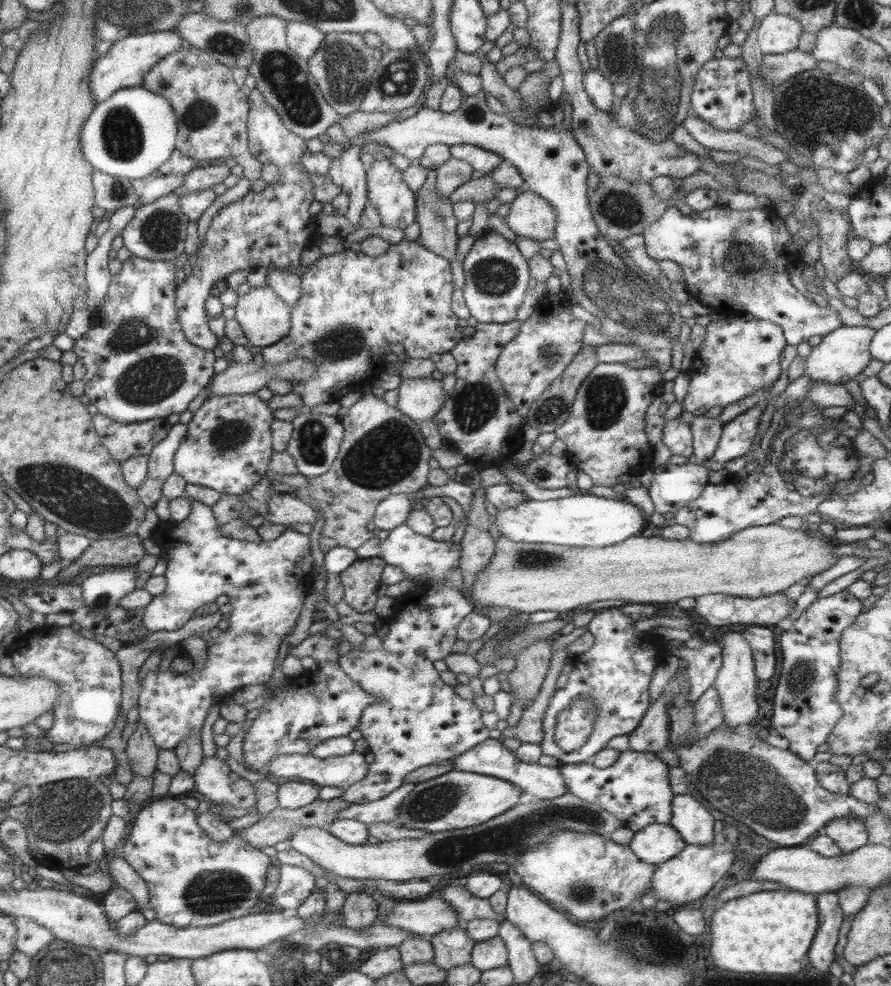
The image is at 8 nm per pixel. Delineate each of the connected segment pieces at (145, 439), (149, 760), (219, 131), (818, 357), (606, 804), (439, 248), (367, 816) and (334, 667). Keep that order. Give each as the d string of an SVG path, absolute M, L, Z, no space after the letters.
M100 413L92 416L92 422L101 446L117 463L135 454L148 455L172 425L172 419L168 418L123 424Z
M141 720L135 722L133 734L126 743L126 758L132 775L151 777L156 771L158 747L152 742Z
M186 44L179 50L166 54L161 58L143 77L140 86L145 90L151 90L155 94L165 98L175 114L177 122L177 139L175 149L185 156L191 156L193 160L200 163L210 163L226 159L232 163L242 166L243 176L252 184L254 180L261 179L260 163L251 153L247 146L248 130L246 120L248 113L248 102L246 91L237 87L231 77L231 70L225 64L220 64L213 55L205 50L199 50Z
M839 326L832 332L825 334L821 338L821 342L811 349L809 355L804 360L805 371L804 375L808 376L812 380L819 380L819 382L829 382L831 384L845 383L848 380L853 379L856 375L860 376L861 370L867 366L869 360L871 360L871 353L869 351L870 343L875 334L873 328L869 326Z
M625 750L619 757L605 769L595 768L589 762L559 765L560 776L564 780L567 791L577 796L581 801L599 806L615 819L621 821L621 825L634 833L651 823L668 824L671 819L671 802L674 792L669 787L668 766L657 758L653 752L634 752Z
M427 169L425 182L415 193L415 222L419 225L418 243L432 254L447 260L455 259L458 236L452 203L435 190L436 170Z
M403 783L393 792L382 798L362 804L348 804L341 808L334 817L338 820L355 820L365 826L378 824L379 822L395 823L395 816L399 804L415 788L416 784Z
M322 631L305 637L291 648L291 653L297 657L311 656L317 668L286 678L275 687L262 683L268 698L253 712L251 725L243 738L243 761L251 767L247 770L261 773L265 764L279 754L310 754L317 744L348 736L359 724L362 710L367 704L373 704L374 698L341 670L337 644L337 640L326 637Z

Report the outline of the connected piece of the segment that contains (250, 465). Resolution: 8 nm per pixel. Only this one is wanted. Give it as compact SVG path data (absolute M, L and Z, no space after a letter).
M227 394L210 396L193 412L185 424L186 433L173 455L175 474L186 483L216 490L220 494L243 494L252 489L261 480L271 459L272 440L269 425L273 420L267 402L252 394Z

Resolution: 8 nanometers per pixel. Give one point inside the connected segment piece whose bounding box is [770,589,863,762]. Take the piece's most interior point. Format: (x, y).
(803, 711)

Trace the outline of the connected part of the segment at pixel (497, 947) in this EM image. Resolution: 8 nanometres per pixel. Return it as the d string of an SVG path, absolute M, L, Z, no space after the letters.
M499 935L473 944L469 962L477 970L491 970L507 965L507 947Z

